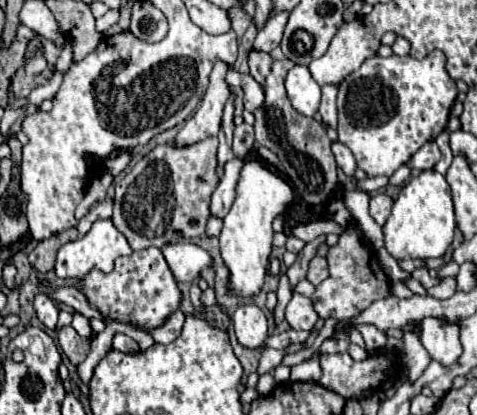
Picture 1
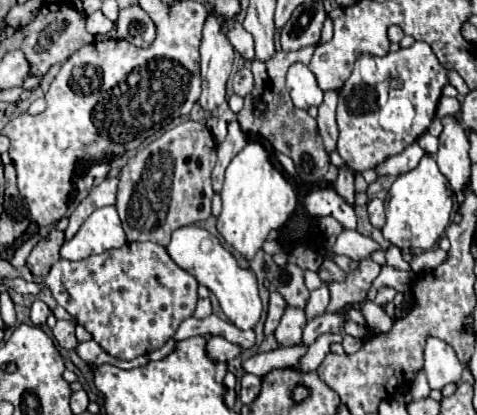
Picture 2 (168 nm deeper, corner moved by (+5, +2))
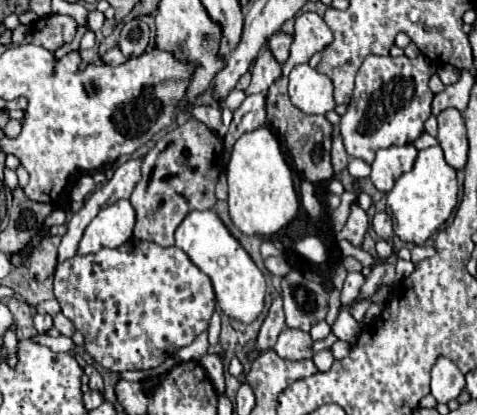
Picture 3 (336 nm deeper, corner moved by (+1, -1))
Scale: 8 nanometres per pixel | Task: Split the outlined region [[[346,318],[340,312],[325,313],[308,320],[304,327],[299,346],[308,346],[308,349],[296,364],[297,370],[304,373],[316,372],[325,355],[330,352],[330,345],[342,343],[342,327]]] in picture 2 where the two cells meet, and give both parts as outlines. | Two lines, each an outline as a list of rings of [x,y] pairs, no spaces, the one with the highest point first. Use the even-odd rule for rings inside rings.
[[[340,312],[332,314],[325,313],[324,315],[308,320],[298,345],[309,346],[319,338],[320,335],[323,335],[323,333],[342,332],[345,321],[346,318],[340,316]]]
[[[342,332],[323,333],[323,335],[320,335],[319,338],[308,346],[305,355],[296,364],[296,369],[302,370],[304,373],[316,372],[316,369],[323,362],[325,355],[328,355],[330,352],[330,345],[342,343],[342,341]]]

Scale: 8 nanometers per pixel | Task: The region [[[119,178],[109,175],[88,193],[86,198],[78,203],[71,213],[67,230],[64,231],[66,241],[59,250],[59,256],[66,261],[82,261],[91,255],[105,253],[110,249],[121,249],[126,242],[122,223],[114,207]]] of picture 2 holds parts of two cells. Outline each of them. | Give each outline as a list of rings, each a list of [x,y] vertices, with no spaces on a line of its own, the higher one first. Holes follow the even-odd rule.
[[[109,175],[107,178],[97,185],[88,193],[86,198],[78,203],[77,207],[71,213],[68,222],[67,230],[64,231],[66,240],[72,239],[77,234],[77,231],[83,225],[83,222],[89,218],[89,215],[100,209],[101,207],[107,207],[114,205],[116,202],[116,192],[119,184],[119,178],[116,175]]]
[[[114,205],[101,207],[89,215],[72,239],[65,241],[59,256],[66,261],[82,261],[110,249],[121,249],[125,242],[126,235]]]

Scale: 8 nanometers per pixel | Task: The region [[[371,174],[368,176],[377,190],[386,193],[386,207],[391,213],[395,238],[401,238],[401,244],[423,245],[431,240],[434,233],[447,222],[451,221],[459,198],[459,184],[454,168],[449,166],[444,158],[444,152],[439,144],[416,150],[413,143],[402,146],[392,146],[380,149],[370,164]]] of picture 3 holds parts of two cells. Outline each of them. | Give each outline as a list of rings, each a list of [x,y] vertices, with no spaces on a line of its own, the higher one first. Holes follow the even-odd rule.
[[[413,143],[380,149],[370,164],[368,178],[377,190],[389,193],[398,178],[413,169],[417,153]]]
[[[439,144],[418,150],[413,169],[402,174],[386,193],[386,207],[391,213],[395,238],[401,238],[401,244],[423,245],[431,240],[434,233],[451,221],[459,198],[459,184],[454,168],[444,158]]]

